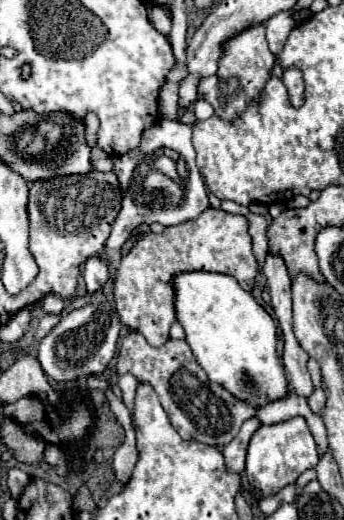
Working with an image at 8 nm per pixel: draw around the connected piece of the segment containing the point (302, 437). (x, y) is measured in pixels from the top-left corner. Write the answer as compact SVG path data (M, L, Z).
M291 418L291 420L281 422L281 424L261 426L253 434L249 448L247 448L245 474L247 474L251 488L257 492L257 496L267 498L267 496L277 494L287 484L293 484L295 476L299 476L301 472L305 472L309 468L315 468L317 462L319 462L317 446L315 446L315 440L313 440L305 420Z

